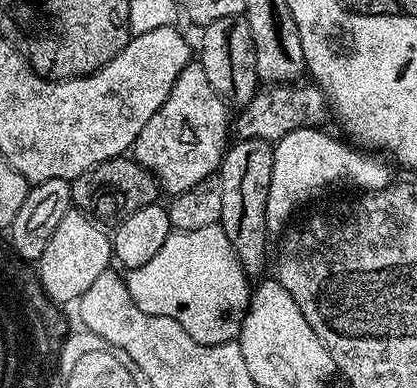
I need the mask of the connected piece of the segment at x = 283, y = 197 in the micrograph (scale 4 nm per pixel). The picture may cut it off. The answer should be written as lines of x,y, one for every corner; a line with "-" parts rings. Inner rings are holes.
323,128
294,130
274,143
273,176
269,180
269,200
265,208
268,231
282,231
296,217
294,214
298,206
305,205
310,198
317,197
322,190
327,190
338,182
356,186
356,191
359,192
384,190
391,185
392,167
386,161
356,148
342,137
334,138
325,131

